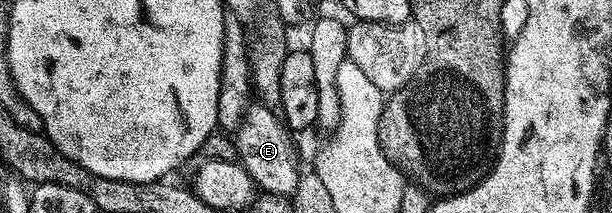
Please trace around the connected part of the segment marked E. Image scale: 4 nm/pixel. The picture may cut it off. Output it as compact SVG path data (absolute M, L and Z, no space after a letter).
M261 104L251 105L248 111L248 121L241 125L240 132L243 136L235 137L239 162L252 176L255 185L263 193L291 197L302 184L300 182L300 160L292 138L293 133L281 122L275 111Z

